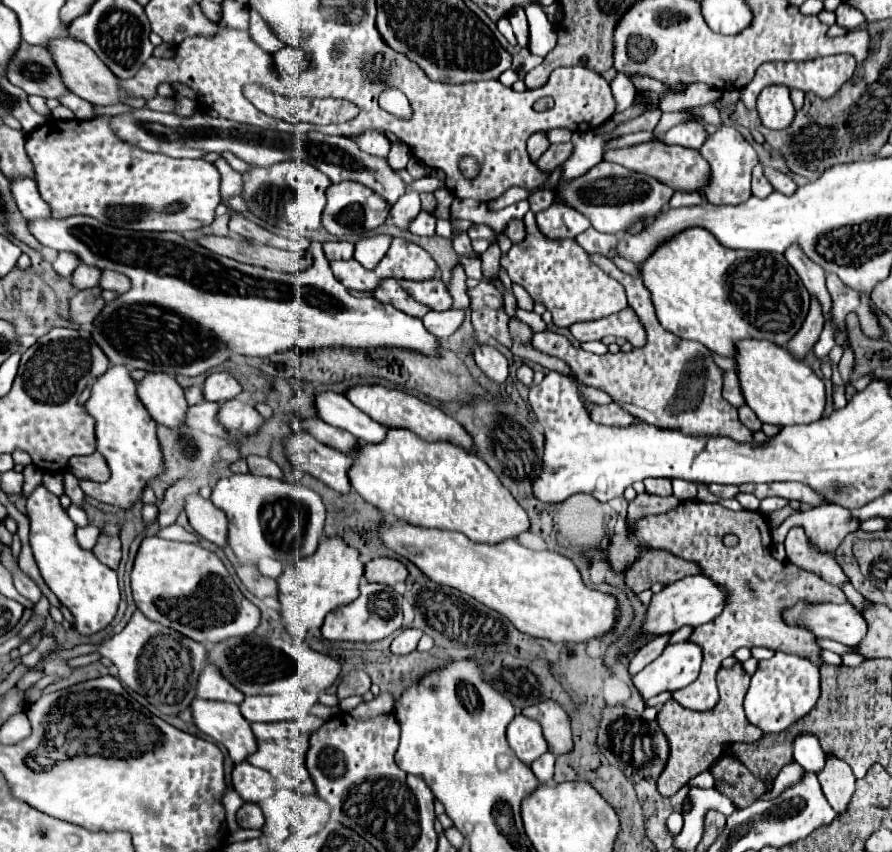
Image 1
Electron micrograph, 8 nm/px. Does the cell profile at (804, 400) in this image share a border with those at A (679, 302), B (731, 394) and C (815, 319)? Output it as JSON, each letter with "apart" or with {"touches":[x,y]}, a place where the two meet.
{"A":{"touches":[757,339]},"B":{"touches":[741,388]},"C":{"touches":[792,355]}}

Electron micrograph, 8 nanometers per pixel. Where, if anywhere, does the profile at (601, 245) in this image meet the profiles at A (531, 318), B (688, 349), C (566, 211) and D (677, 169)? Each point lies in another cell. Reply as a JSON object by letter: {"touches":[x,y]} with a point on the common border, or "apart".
{"A":"apart","B":{"touches":[597,252]},"C":{"touches":[581,232]},"D":"apart"}

